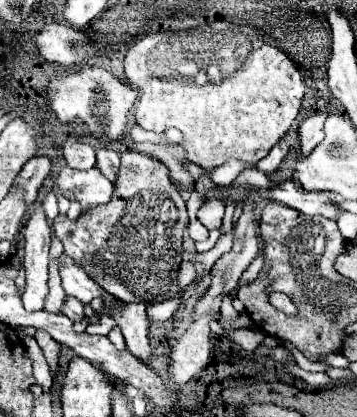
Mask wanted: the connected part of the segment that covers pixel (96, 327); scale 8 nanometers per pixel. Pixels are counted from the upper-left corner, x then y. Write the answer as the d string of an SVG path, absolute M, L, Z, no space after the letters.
M104 314L97 324L90 324L85 331L91 335L107 336L110 332L110 328L116 327L118 327L118 325L112 316Z

